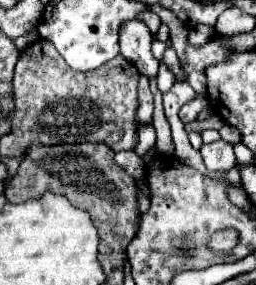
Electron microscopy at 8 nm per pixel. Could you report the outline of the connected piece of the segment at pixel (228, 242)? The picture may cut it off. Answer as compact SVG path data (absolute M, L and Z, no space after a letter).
M224 230L224 232L218 232L214 236L214 240L210 240L210 246L214 250L222 250L222 252L228 252L230 248L234 248L234 244L238 242L238 234L234 230Z

